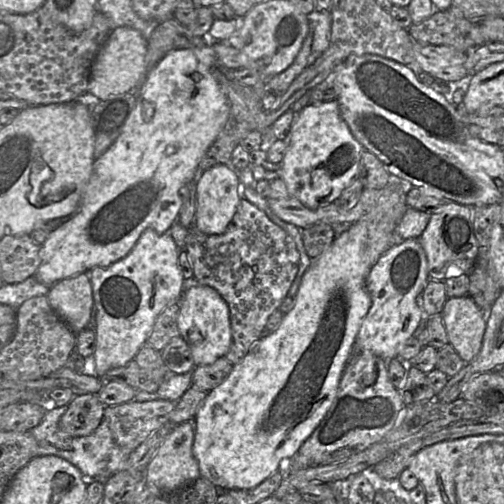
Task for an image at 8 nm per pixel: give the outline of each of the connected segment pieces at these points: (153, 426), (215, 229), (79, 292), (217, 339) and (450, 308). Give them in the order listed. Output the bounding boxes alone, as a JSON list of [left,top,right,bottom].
[[104,400,177,450],[194,164,243,235],[46,272,94,334],[177,281,233,366],[441,296,486,362]]

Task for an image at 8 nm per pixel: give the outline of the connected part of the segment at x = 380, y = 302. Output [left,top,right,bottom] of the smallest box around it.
[354,239,429,361]

